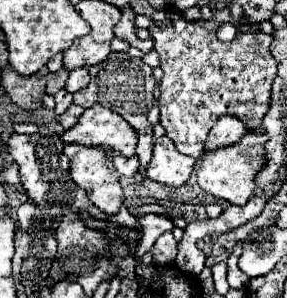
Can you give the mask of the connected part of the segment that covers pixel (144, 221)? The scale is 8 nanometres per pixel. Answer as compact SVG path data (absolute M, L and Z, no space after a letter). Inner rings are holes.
M128 207L128 211L138 219L140 227L142 227L142 241L138 245L138 251L136 251L136 265L140 265L140 259L142 256L150 251L154 241L166 233L166 231L172 231L172 221L166 219L166 217L158 217L158 215L150 215L150 213L140 213L136 211L134 207Z

